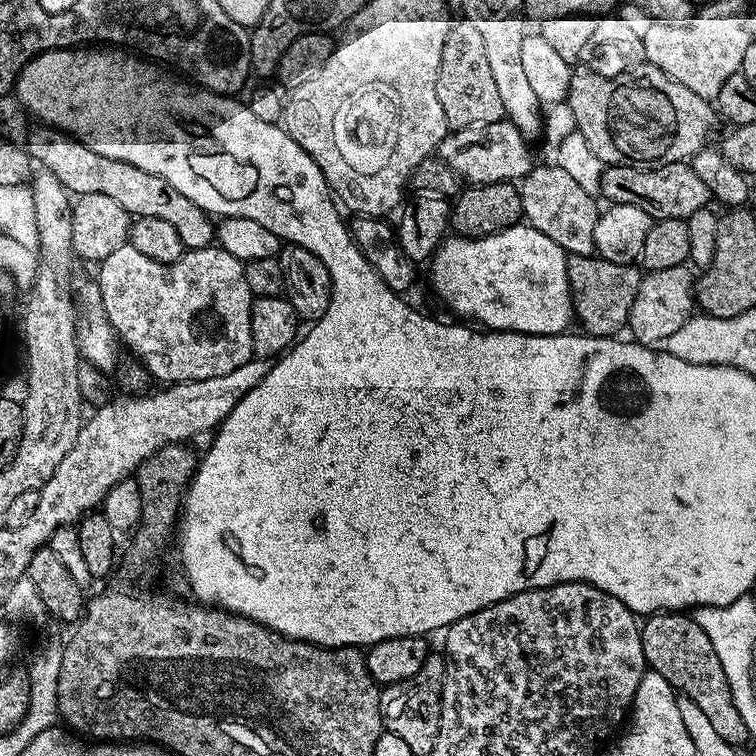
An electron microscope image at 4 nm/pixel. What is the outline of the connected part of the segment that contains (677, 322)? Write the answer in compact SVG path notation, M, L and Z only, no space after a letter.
M679 264L670 266L670 270L654 270L641 275L626 328L632 331L633 341L645 346L660 346L666 338L670 338L670 334L674 334L674 330L682 330L684 323L693 319L693 316L694 272L691 267Z

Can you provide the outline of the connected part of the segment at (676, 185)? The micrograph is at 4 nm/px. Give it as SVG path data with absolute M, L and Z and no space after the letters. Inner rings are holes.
M691 163L667 164L661 168L635 168L634 166L618 166L610 164L605 167L604 172L600 175L599 195L605 196L608 204L625 204L626 206L638 206L646 210L646 214L652 216L653 221L658 220L687 220L694 210L702 210L709 207L710 197L706 190L702 178L694 174Z

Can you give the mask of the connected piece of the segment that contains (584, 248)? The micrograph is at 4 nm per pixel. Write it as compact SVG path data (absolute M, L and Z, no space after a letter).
M551 163L534 166L519 181L518 187L522 198L523 219L534 230L546 234L546 238L554 238L565 253L574 256L591 256L596 251L594 246L594 226L598 215L598 207L593 193L582 190L566 170Z

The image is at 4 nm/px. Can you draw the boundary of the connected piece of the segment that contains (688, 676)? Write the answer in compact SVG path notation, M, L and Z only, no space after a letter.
M653 612L640 624L640 637L645 665L651 671L662 674L662 678L666 678L673 688L697 703L717 735L737 748L751 739L733 702L726 682L726 670L722 662L718 662L718 654L714 654L714 646L710 638L706 638L706 630L698 626L695 618L684 612Z

